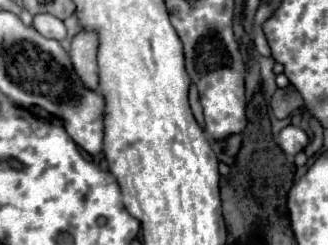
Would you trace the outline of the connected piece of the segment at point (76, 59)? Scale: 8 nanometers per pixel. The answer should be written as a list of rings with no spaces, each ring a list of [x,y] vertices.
[[[81,30],[71,42],[71,62],[81,78],[81,82],[97,90],[99,86],[99,72],[97,72],[97,50],[99,50],[99,36],[93,30]]]

